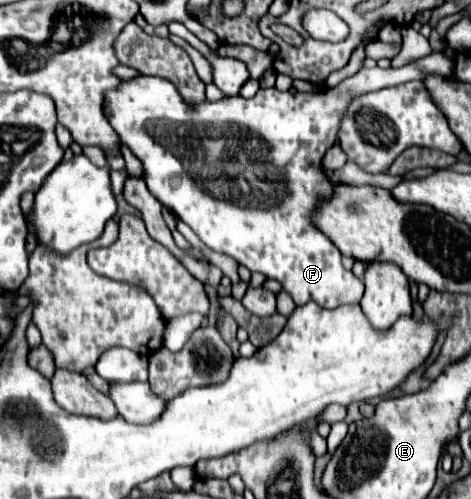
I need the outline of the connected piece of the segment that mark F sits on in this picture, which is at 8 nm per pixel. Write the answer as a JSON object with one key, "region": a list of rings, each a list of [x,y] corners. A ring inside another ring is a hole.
{"region":[[[433,52],[425,58],[419,58],[407,66],[401,68],[391,68],[391,70],[383,70],[383,68],[363,68],[359,74],[347,78],[345,82],[341,82],[339,86],[331,88],[329,92],[311,92],[311,94],[301,94],[301,92],[279,92],[275,88],[267,88],[267,90],[259,90],[253,98],[245,100],[241,96],[235,98],[225,98],[219,102],[203,102],[199,106],[189,106],[181,100],[179,92],[175,90],[173,84],[169,84],[169,80],[159,78],[159,76],[135,76],[131,80],[121,80],[119,88],[107,90],[103,94],[103,112],[111,124],[111,128],[117,132],[121,144],[127,144],[127,148],[143,162],[145,168],[145,184],[151,190],[151,194],[155,194],[155,198],[169,208],[179,220],[183,220],[209,248],[223,252],[231,258],[235,258],[239,264],[247,266],[251,272],[263,272],[267,278],[275,278],[283,284],[283,290],[291,294],[293,302],[297,306],[307,304],[309,300],[315,300],[319,306],[323,308],[337,308],[341,304],[359,304],[361,296],[363,296],[363,282],[349,270],[343,268],[341,264],[341,252],[339,248],[335,248],[335,244],[323,234],[319,232],[313,224],[311,224],[311,212],[315,206],[319,206],[319,200],[325,200],[331,196],[331,182],[325,178],[323,170],[321,170],[321,158],[323,154],[335,144],[337,138],[337,130],[339,130],[339,122],[341,116],[347,108],[347,104],[351,102],[353,96],[359,96],[363,92],[371,92],[371,90],[379,90],[379,88],[387,88],[387,86],[397,86],[409,80],[423,80],[425,74],[443,74],[443,76],[453,76],[453,60],[445,58],[441,52]],[[159,120],[199,120],[203,124],[237,124],[237,126],[245,126],[251,132],[259,134],[271,148],[279,148],[279,150],[287,150],[293,158],[285,164],[285,182],[287,182],[287,192],[283,194],[283,198],[279,200],[277,206],[271,208],[241,208],[225,198],[215,198],[209,192],[201,190],[193,178],[185,176],[181,170],[181,162],[167,152],[161,144],[157,144],[155,136],[149,134],[149,124],[155,124]]]}

